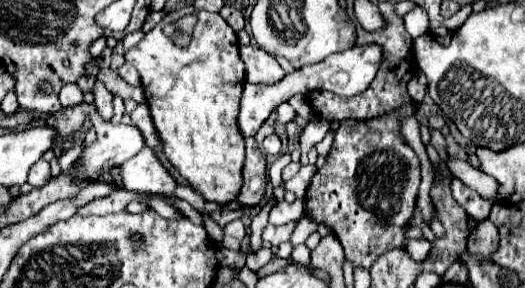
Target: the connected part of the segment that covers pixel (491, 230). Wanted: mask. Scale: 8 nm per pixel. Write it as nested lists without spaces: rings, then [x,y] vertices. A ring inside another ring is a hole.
[[[490,219],[478,221],[468,237],[468,251],[490,257],[498,247],[498,229]]]

